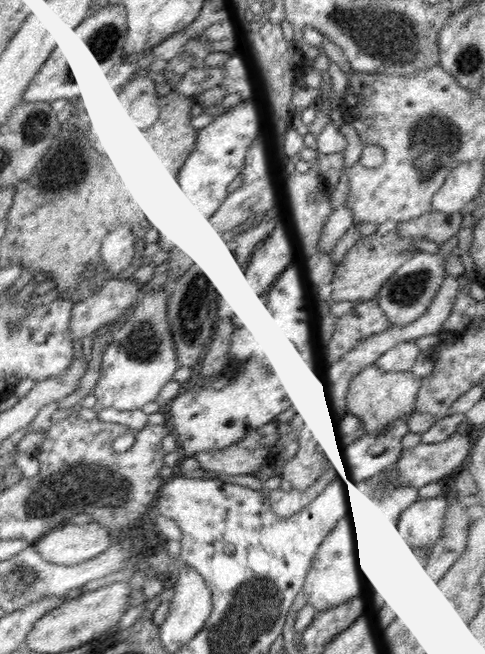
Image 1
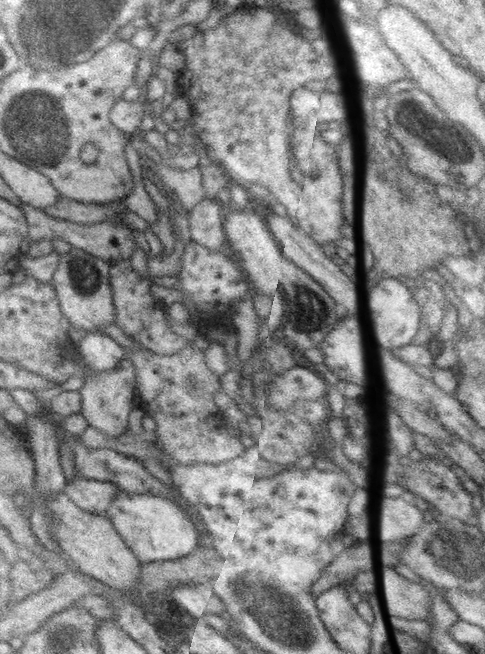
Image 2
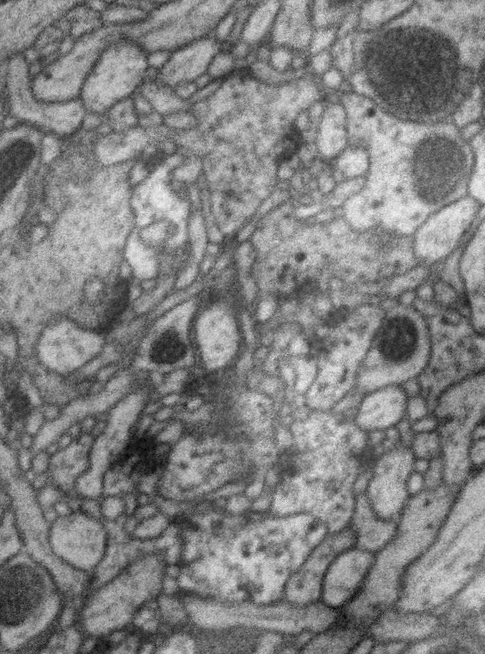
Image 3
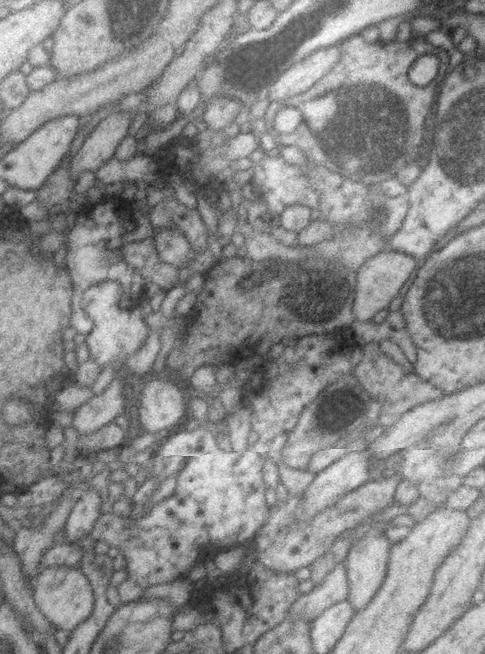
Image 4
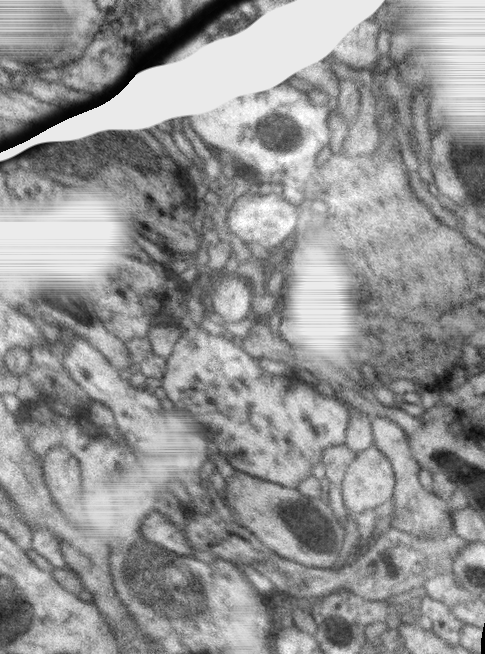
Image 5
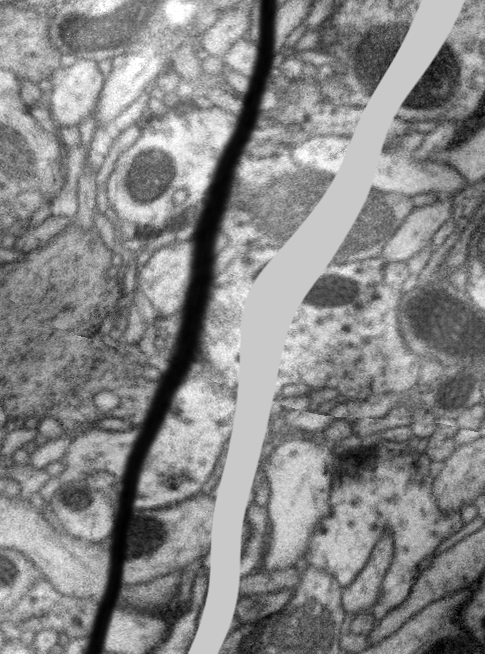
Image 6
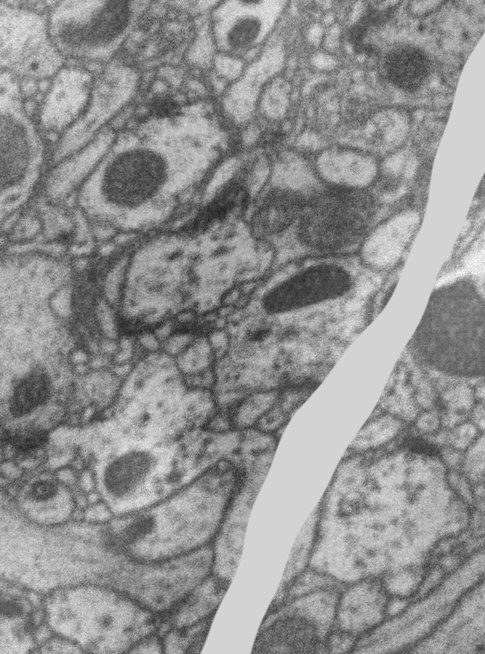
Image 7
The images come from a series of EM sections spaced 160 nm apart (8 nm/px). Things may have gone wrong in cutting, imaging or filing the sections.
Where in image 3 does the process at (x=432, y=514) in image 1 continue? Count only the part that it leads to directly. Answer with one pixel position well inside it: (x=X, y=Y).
(x=371, y=534)

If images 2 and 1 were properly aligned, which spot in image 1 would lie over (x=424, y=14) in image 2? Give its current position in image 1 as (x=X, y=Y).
(x=22, y=26)

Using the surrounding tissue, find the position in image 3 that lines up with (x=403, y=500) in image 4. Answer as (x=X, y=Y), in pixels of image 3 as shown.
(x=417, y=452)

